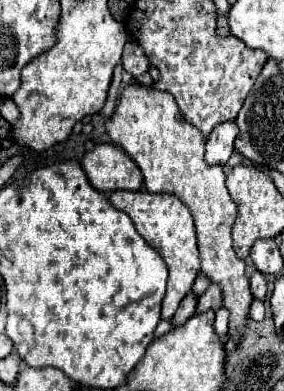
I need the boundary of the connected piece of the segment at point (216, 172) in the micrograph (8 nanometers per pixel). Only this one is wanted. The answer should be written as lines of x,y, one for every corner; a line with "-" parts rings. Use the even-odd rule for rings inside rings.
131,82
121,92
117,108
111,116
111,126
105,128
111,140
137,162
149,192
173,192
181,196
191,210
201,254
201,272
209,276
211,282
223,286
223,306
231,312
229,336
239,338
253,298
249,278
245,276
245,262
237,258
231,246
231,228
237,216
237,206
225,188
223,166
209,166
203,160
205,136
199,132
199,128
189,124
189,120
181,118
181,112
169,92
159,92
155,88
145,90
145,86
137,82

